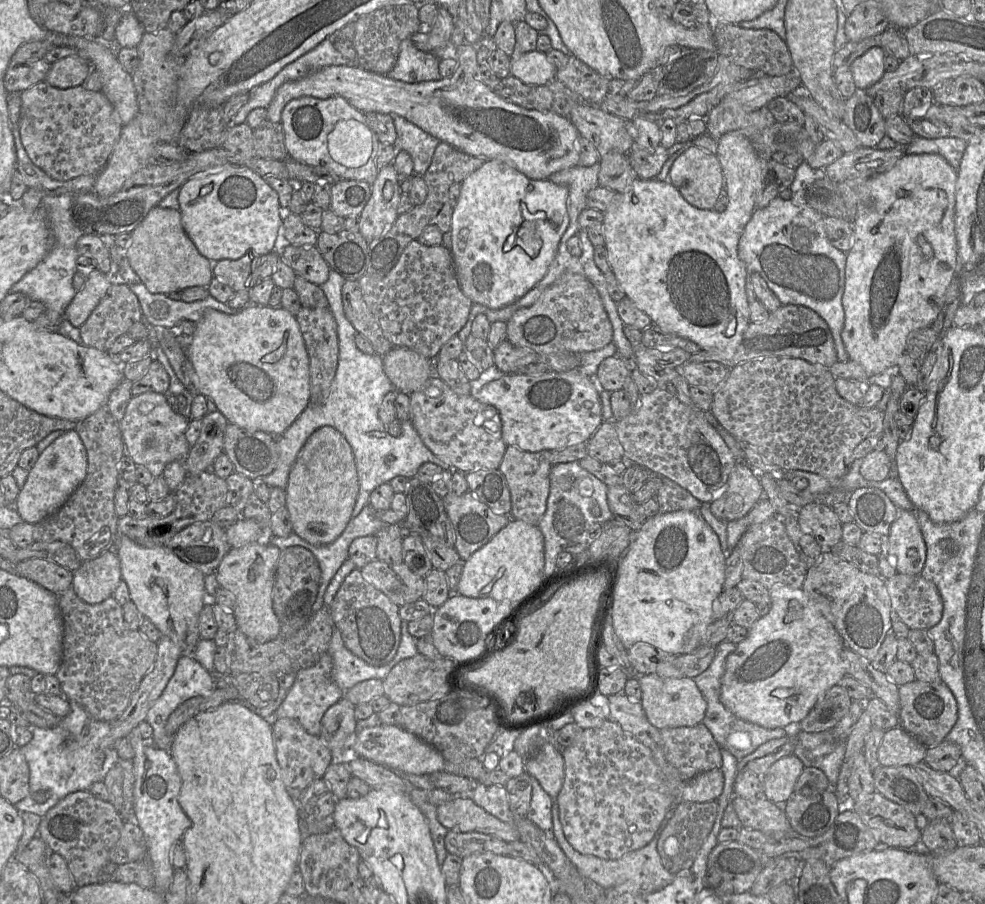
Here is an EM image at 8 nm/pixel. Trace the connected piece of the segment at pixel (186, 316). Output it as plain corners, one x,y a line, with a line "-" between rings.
143,283
127,285
137,296
148,324
159,331
176,330
183,320
198,323
207,309
227,314
235,314
241,310
230,308
210,295
205,299
187,303
182,300
173,301
166,294
151,293

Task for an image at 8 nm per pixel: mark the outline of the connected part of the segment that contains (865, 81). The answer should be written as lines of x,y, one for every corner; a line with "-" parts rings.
874,46
852,63
850,69
858,89
866,90
883,77
885,57
886,52
881,46

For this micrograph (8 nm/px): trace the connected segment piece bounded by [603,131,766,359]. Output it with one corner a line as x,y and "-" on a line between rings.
731,131
718,140
716,156
728,197
725,211
703,210
689,204
670,182
637,178
625,191
616,192
604,211
603,228
608,261
621,289
664,332
696,343
702,350
730,359
742,342
750,323
746,295
747,269
739,258
739,241
756,210
764,161
741,131

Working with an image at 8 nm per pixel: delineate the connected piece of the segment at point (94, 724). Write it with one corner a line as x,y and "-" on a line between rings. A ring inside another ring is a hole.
69,701
70,712
60,719
53,728
30,726
33,737
29,743
20,748
26,758
30,770
29,794
16,804
20,812
31,812
43,817
68,794
76,791
89,791
93,783
103,781
107,771
115,765
115,751
106,754
101,750
101,742
110,731
110,724
93,719
85,709
76,702

